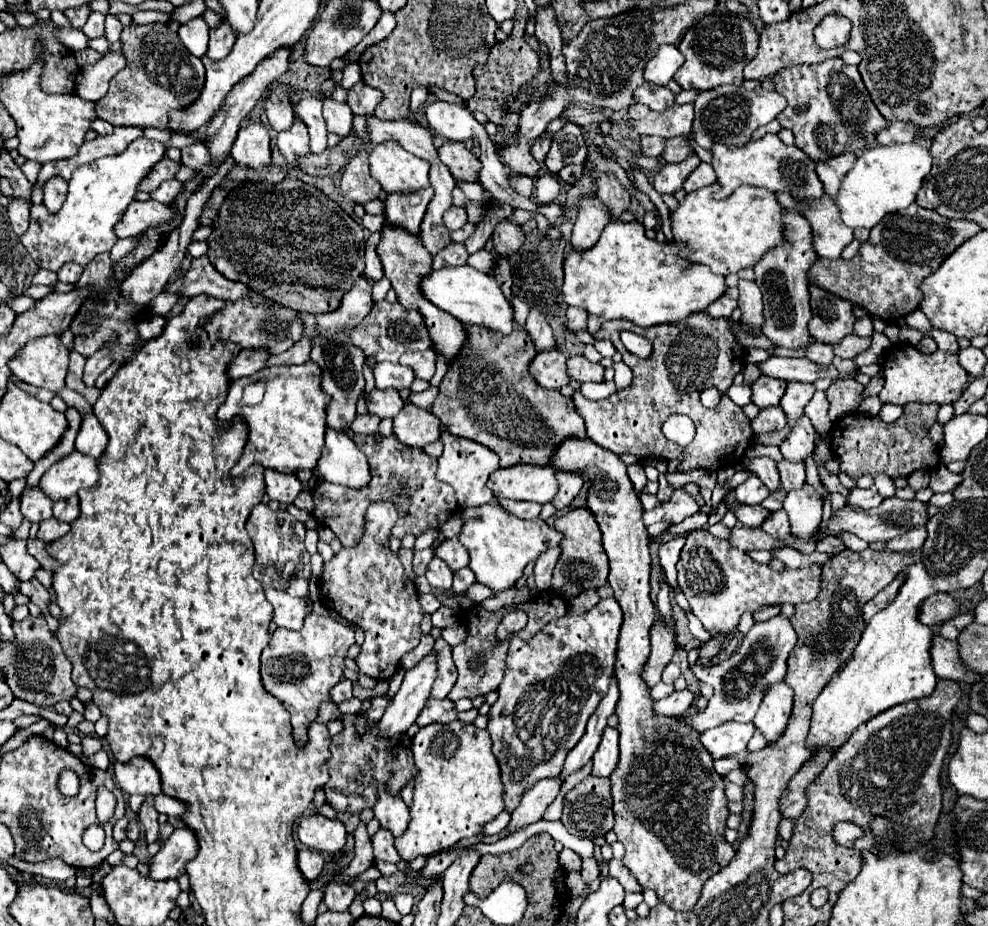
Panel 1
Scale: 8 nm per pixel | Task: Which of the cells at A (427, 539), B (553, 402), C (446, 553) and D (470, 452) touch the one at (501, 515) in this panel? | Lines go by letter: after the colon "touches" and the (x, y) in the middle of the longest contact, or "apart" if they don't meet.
A: apart
B: apart
C: touches (465, 548)
D: touches (478, 506)

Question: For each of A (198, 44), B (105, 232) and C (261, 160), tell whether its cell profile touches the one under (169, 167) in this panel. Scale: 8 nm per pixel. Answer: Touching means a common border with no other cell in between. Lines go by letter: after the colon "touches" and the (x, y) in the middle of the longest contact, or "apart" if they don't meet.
A: apart
B: touches (148, 171)
C: apart

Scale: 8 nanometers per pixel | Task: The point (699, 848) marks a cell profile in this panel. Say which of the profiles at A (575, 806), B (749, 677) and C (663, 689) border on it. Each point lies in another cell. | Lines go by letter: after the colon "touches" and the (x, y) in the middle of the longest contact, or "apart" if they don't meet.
A: touches (612, 802)
B: touches (689, 726)
C: touches (650, 695)

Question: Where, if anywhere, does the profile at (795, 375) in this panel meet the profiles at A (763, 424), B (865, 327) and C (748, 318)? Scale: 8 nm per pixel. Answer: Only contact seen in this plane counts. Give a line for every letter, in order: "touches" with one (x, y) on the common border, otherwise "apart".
A: apart
B: apart
C: apart

